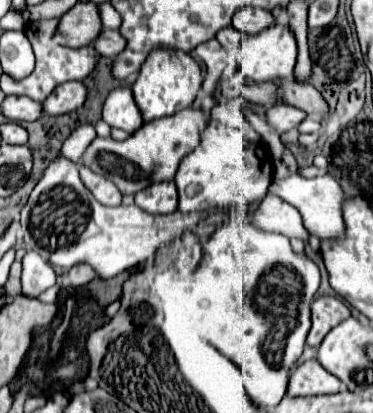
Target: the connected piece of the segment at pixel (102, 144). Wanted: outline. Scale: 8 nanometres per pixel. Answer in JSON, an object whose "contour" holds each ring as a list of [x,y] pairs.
{"contour":[[[183,109],[171,117],[161,117],[159,121],[143,123],[125,141],[115,141],[111,137],[95,137],[87,151],[81,155],[81,163],[93,173],[111,179],[121,193],[137,193],[151,183],[173,181],[179,161],[197,147],[201,139],[201,129],[207,125],[209,117],[201,109]]]}

